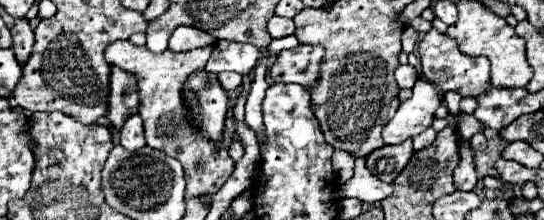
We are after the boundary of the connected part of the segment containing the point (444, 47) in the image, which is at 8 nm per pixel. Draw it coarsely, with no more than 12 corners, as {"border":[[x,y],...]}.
{"border":[[437,29],[419,41],[425,79],[441,91],[489,91],[489,59],[463,55]]}

